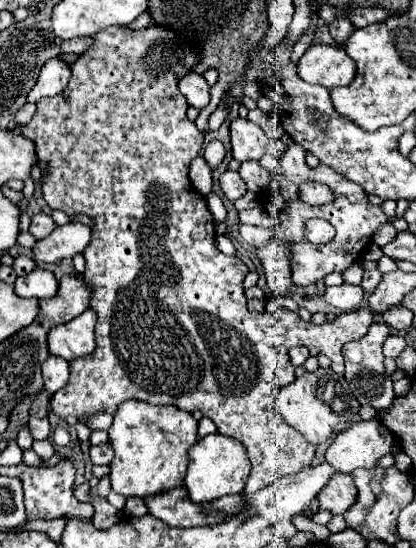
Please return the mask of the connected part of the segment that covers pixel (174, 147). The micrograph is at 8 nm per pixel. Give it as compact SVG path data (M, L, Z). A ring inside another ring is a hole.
M111 26L105 28L103 32L97 32L97 36L93 38L91 48L87 48L83 54L79 54L79 58L71 64L71 80L67 90L63 90L59 96L55 98L43 98L37 102L37 112L33 116L33 120L25 126L21 126L21 134L25 134L27 138L35 140L37 146L37 156L39 160L45 160L49 164L47 168L47 176L43 176L41 188L43 188L43 198L49 204L49 208L53 210L63 210L65 214L69 214L69 218L75 218L77 214L83 214L87 218L93 220L93 240L89 244L89 248L83 252L85 260L87 260L87 270L85 270L85 280L89 280L89 286L93 288L93 296L91 296L91 308L99 314L97 318L97 328L95 328L95 350L89 356L71 360L71 378L67 382L65 388L61 388L59 392L53 394L51 398L51 410L59 416L59 418L67 418L67 416L91 416L91 414L99 414L99 412L109 412L115 414L119 404L125 400L141 400L141 402L149 402L149 404L159 404L159 406L177 406L181 410L201 410L207 418L211 418L217 426L217 432L223 436L231 436L237 438L249 452L249 460L253 464L249 480L245 484L245 492L257 492L265 486L269 486L273 480L281 478L281 476L291 476L297 474L299 470L311 466L313 454L315 454L315 446L309 444L297 430L293 430L281 416L279 412L275 412L275 394L281 386L291 384L293 382L293 374L295 368L289 360L287 350L293 346L307 346L307 348L319 348L321 354L331 358L331 368L339 374L343 374L343 354L341 348L351 342L351 340L359 340L361 336L367 334L369 326L375 322L375 314L371 312L371 308L357 308L353 312L343 312L335 318L335 322L331 324L313 324L313 322L303 322L295 312L291 310L277 310L275 314L263 312L263 314L255 314L249 312L245 302L245 288L243 288L243 278L247 276L247 266L235 258L235 256L225 256L215 248L215 220L213 214L207 210L207 202L205 196L199 194L193 184L189 182L189 164L199 156L199 150L203 146L203 134L197 130L197 126L187 120L187 100L183 100L183 94L177 88L177 82L185 76L191 74L195 64L201 62L201 50L193 46L193 42L185 42L183 38L179 38L173 30L163 28L163 26L149 26L149 28L141 28L141 30L133 30L129 26Z

